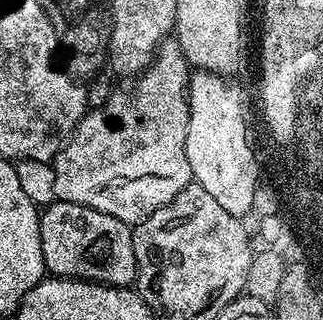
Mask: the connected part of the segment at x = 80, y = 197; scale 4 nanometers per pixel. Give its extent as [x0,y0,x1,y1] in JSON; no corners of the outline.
[53,38,192,226]

